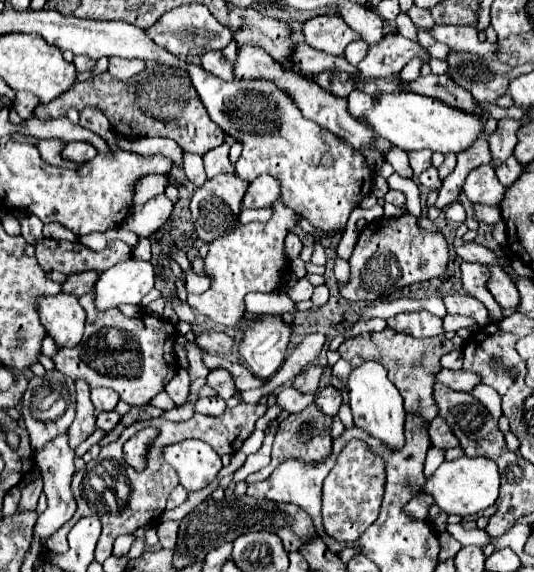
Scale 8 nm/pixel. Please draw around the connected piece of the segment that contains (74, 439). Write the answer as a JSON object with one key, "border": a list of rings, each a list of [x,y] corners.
{"border":[[[77,380],[75,388],[77,388],[77,416],[69,426],[69,446],[73,450],[95,432],[95,408],[89,400],[89,384],[85,380]]]}

